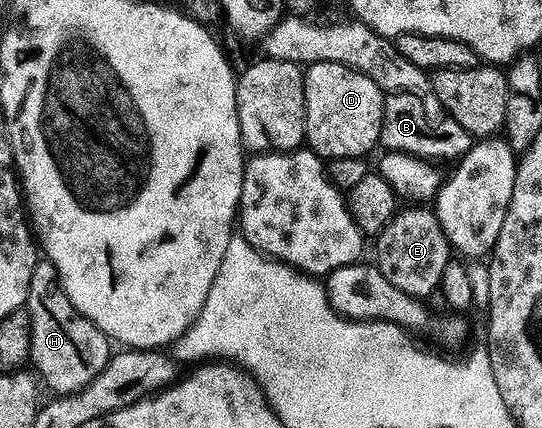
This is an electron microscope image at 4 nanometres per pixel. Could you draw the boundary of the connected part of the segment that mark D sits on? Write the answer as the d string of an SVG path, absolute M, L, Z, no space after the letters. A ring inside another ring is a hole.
M311 64L305 69L304 75L306 78L306 144L309 151L321 156L327 162L340 158L369 157L369 152L374 147L377 149L382 139L382 123L384 122L384 106L386 105L387 93L383 92L380 86L376 86L376 82L372 82L372 78L368 78L343 64Z

